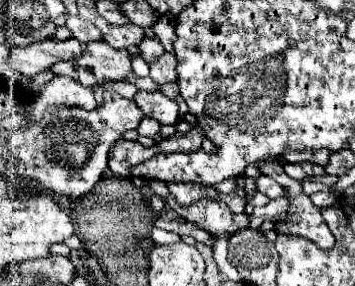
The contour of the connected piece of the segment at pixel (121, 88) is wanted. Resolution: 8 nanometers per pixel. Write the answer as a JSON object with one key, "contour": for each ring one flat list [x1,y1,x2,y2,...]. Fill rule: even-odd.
{"contour":[[109,81,108,83,101,85,95,92,94,97,97,101,98,107,100,107,100,97,102,97,104,91,111,90,114,92,117,92,121,96,125,98,129,98,130,100,133,98,133,96,138,91,138,88,129,83,124,81]]}

